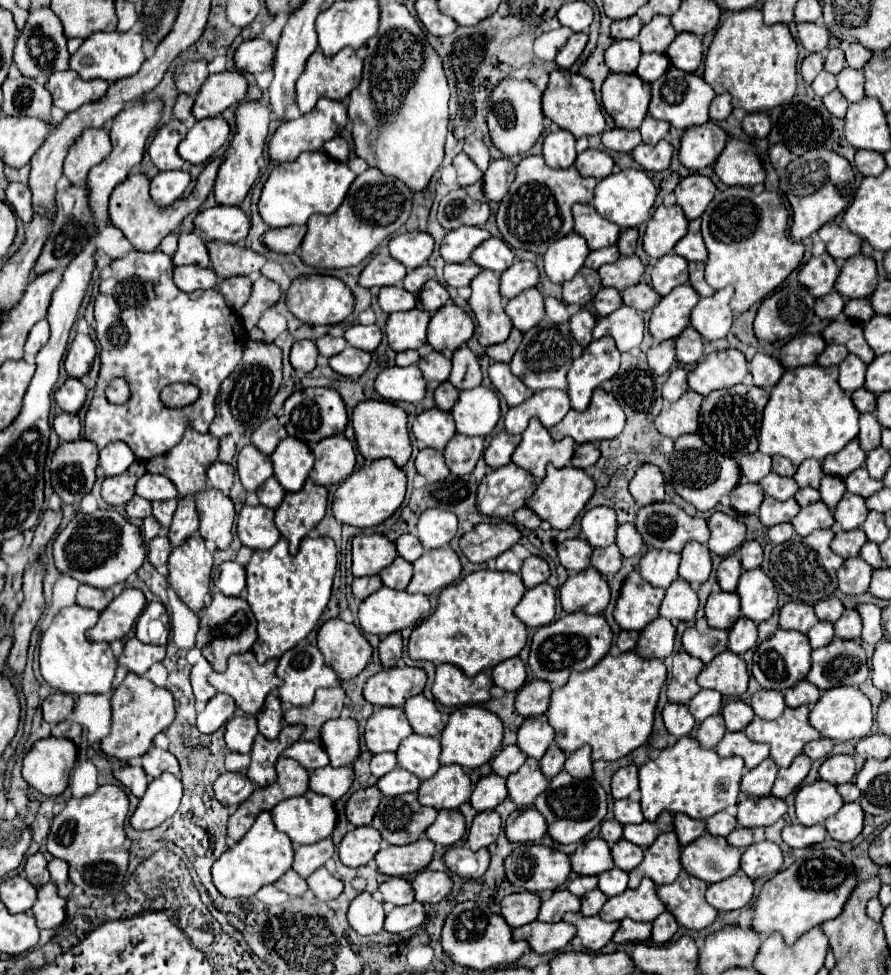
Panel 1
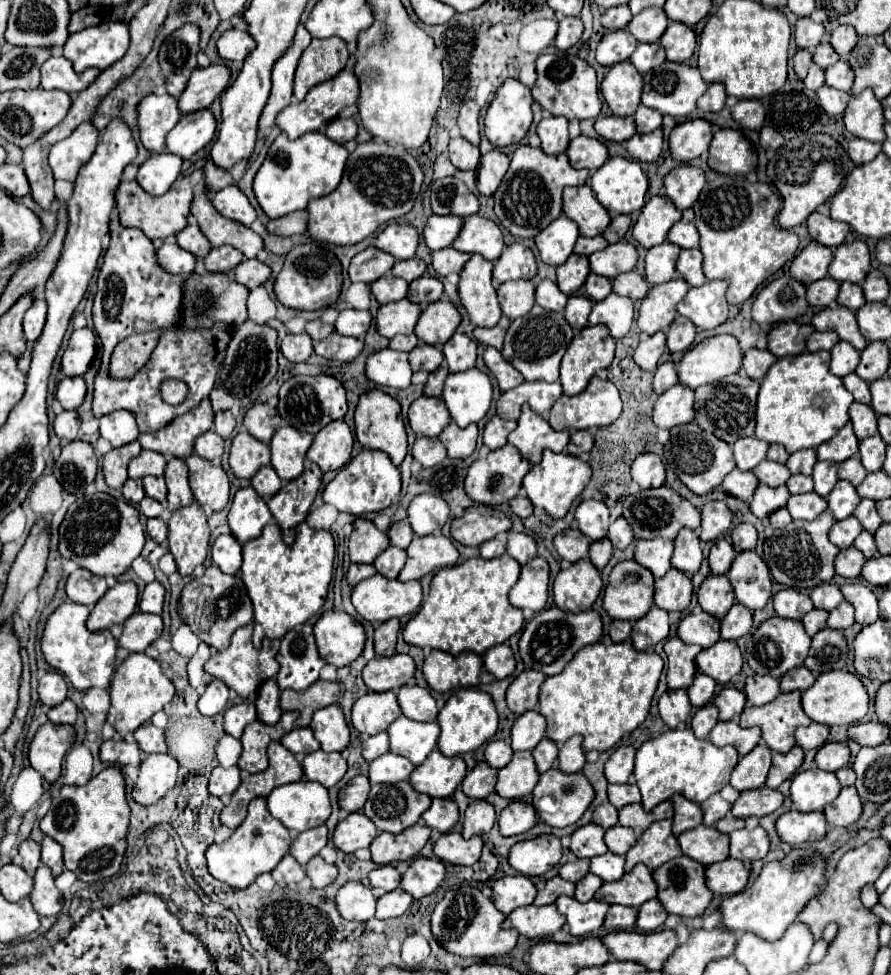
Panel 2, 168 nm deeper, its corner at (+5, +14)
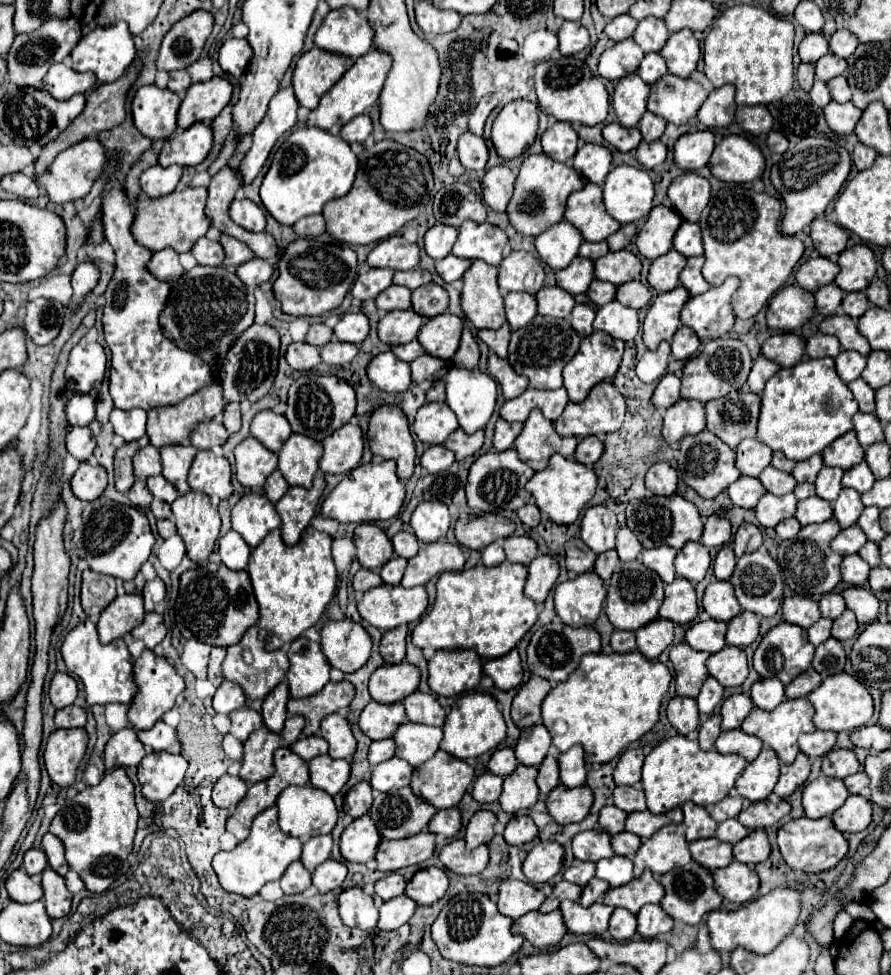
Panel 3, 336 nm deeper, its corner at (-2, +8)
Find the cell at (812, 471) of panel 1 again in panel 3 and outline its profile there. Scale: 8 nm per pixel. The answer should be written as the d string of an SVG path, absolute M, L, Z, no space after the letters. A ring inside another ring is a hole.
M815 454L807 460L797 462L797 466L793 468L793 476L797 482L815 482L821 468L823 468L823 456Z

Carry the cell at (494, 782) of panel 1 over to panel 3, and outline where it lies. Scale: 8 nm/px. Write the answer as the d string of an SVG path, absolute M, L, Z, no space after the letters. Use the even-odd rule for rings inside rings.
M483 772L475 784L473 784L473 790L471 790L471 796L479 802L479 804L491 804L491 802L497 802L499 796L501 796L501 784L503 784L503 778L501 776L495 776L491 772Z

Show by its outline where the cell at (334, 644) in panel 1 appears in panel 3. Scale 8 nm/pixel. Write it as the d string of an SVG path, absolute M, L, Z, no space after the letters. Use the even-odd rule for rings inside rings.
M349 618L333 620L321 630L321 650L329 666L351 674L359 670L371 656L371 636L361 624Z

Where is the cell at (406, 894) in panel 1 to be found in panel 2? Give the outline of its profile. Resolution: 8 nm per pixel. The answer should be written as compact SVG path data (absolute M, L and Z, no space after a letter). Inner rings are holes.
M378 866L376 870L372 870L370 874L368 874L368 878L370 878L370 884L372 886L380 886L380 888L384 888L386 892L390 892L390 890L396 890L398 886L400 886L400 880L402 880L402 876L400 876L400 872L394 868L394 866Z

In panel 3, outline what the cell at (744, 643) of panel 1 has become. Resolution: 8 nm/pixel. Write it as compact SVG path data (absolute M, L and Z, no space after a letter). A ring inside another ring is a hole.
M739 612L727 628L727 636L725 642L729 646L737 646L737 648L745 648L751 642L755 642L755 638L759 636L759 618L753 612Z

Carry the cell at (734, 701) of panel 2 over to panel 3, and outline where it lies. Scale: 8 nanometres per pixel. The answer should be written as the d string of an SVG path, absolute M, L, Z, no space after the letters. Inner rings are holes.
M731 694L723 706L721 706L721 728L723 730L735 730L741 726L741 722L745 720L745 716L753 710L753 702L749 696L745 694Z

